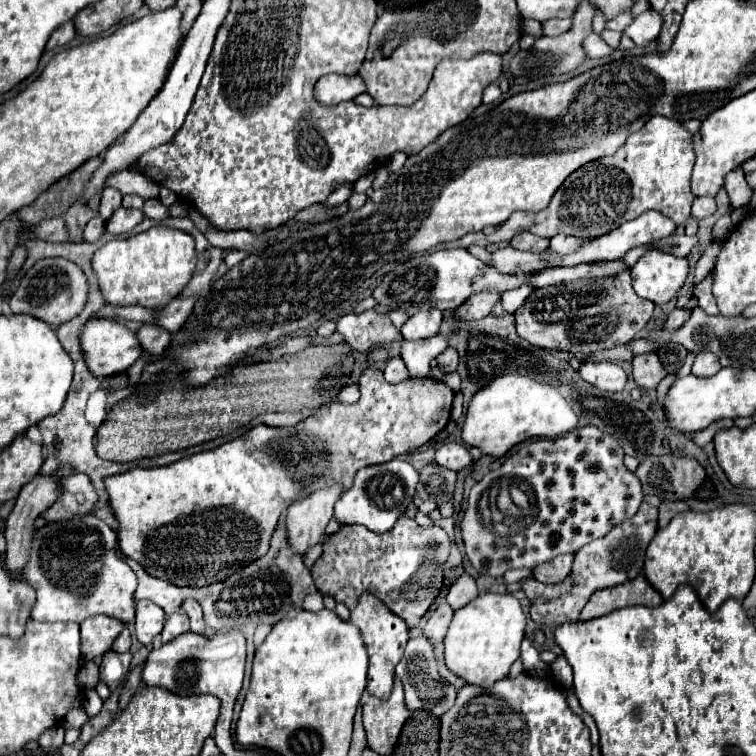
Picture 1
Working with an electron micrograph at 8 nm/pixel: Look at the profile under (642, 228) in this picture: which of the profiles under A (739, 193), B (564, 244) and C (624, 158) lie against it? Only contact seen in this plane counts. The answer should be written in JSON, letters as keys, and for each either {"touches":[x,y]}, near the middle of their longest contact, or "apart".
{"A":"apart","B":{"touches":[570,252]},"C":{"touches":[638,216]}}

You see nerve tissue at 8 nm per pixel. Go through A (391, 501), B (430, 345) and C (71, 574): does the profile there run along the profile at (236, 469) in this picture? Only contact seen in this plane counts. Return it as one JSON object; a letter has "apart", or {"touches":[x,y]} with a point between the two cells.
{"A":{"touches":[367,466]},"B":{"touches":[419,377]},"C":{"touches":[117,545]}}

